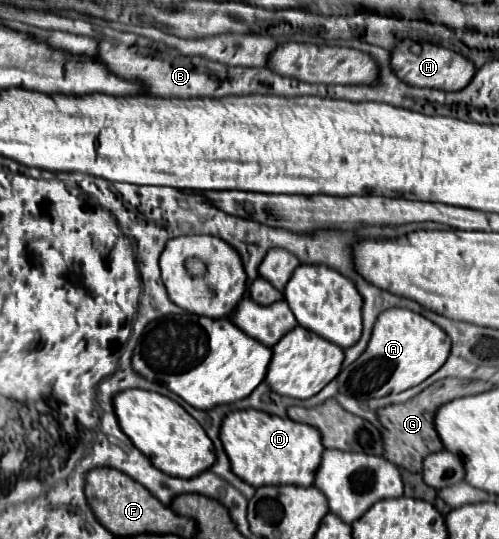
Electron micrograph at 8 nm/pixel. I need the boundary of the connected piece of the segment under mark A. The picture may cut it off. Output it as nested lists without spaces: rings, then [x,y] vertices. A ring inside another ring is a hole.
[[[390,308],[378,316],[372,328],[372,338],[360,358],[352,366],[342,366],[340,376],[334,380],[338,382],[340,394],[354,398],[398,394],[434,374],[446,362],[448,354],[450,338],[444,330],[440,330],[440,326],[408,308]]]

